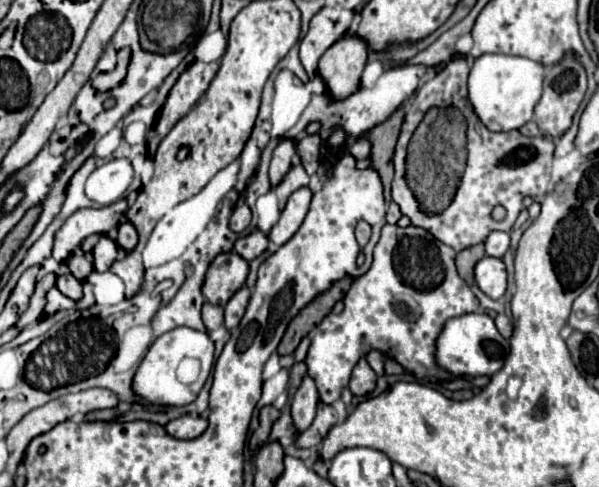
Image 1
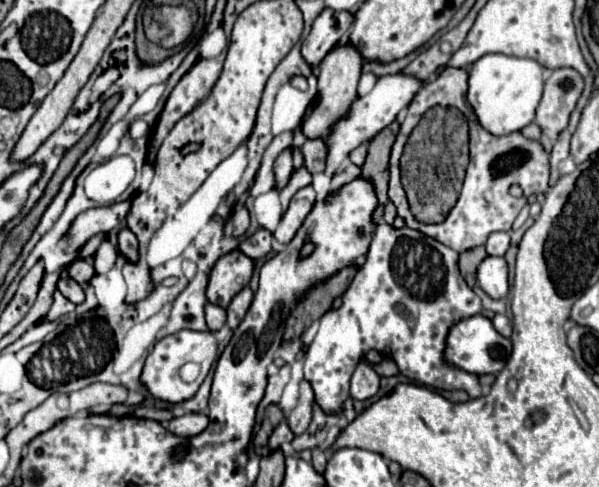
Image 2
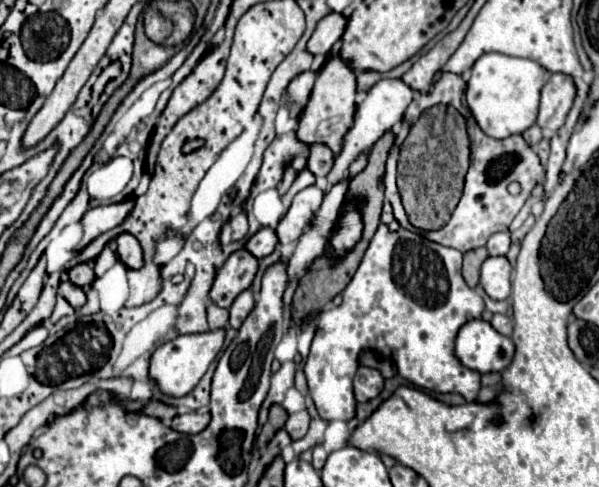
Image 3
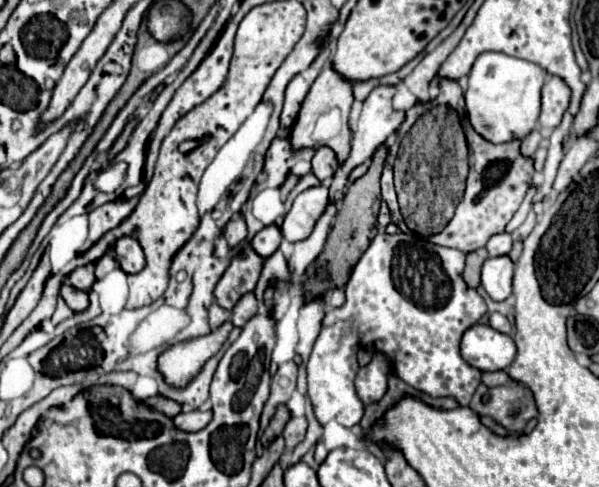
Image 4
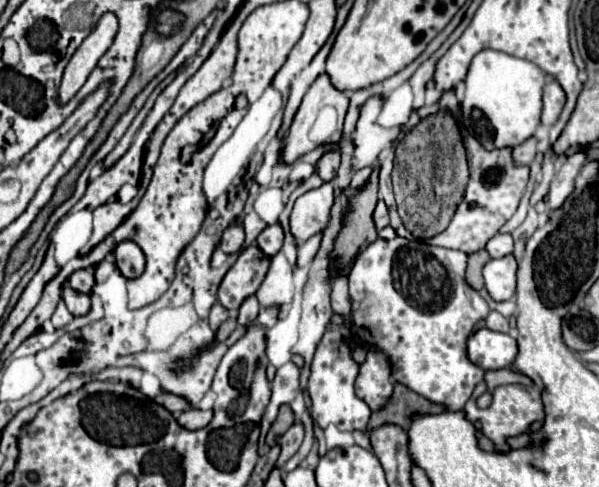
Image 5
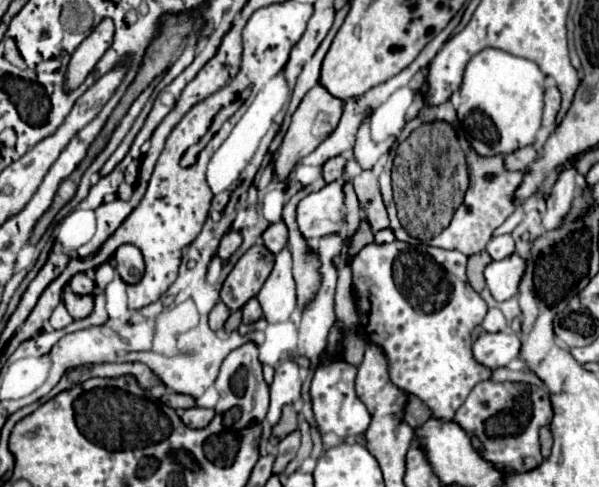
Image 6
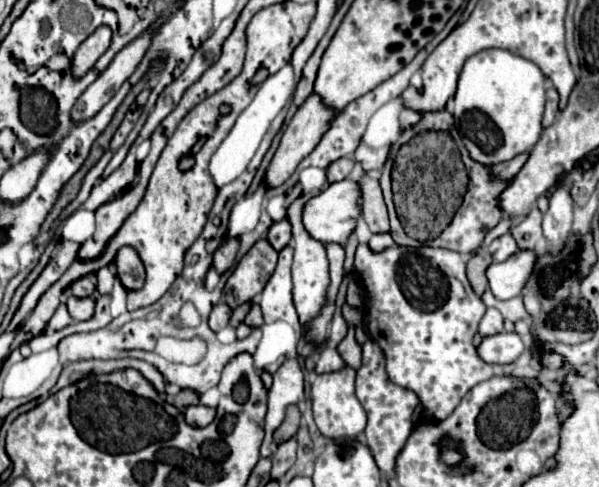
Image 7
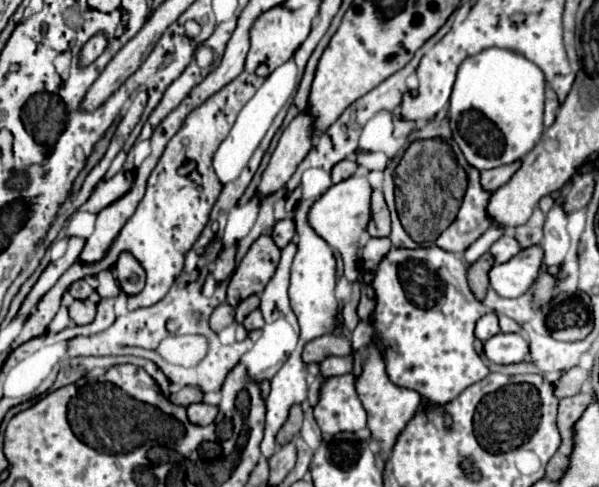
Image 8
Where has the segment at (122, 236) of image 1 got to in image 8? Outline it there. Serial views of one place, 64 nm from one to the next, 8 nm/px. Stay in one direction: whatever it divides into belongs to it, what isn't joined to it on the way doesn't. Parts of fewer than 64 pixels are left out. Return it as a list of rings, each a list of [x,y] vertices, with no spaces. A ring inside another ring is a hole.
[[[128,252],[120,254],[114,270],[116,270],[116,278],[118,278],[122,292],[126,292],[128,296],[138,294],[144,288],[144,278],[146,278],[144,268],[132,254],[128,254]]]

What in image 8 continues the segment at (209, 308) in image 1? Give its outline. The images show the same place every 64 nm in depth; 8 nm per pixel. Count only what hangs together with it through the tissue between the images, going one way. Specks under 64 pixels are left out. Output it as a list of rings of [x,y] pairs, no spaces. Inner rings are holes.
[[[220,304],[214,312],[212,312],[212,318],[210,318],[210,328],[214,330],[214,332],[220,332],[220,330],[224,330],[226,326],[230,326],[230,324],[234,324],[234,314],[236,314],[236,310],[230,306],[230,304]]]

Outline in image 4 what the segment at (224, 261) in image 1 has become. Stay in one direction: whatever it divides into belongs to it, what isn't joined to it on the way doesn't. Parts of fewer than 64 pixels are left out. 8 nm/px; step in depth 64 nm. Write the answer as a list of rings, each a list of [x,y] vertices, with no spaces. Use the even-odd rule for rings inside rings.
[[[244,246],[242,252],[226,268],[220,282],[216,284],[214,290],[216,302],[226,310],[232,310],[244,294],[254,292],[262,266],[264,266],[264,258],[258,256],[252,250],[252,246]]]

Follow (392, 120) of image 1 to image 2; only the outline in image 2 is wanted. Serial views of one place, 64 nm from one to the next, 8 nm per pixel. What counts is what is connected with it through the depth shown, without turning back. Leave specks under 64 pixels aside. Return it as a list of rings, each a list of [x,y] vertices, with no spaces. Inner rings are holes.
[[[392,122],[388,128],[384,128],[384,132],[380,132],[368,148],[368,158],[362,166],[360,178],[368,180],[374,186],[376,198],[378,198],[378,206],[372,214],[372,222],[376,224],[382,218],[382,208],[388,202],[386,190],[388,190],[388,158],[390,158],[390,148],[398,136],[398,122]]]

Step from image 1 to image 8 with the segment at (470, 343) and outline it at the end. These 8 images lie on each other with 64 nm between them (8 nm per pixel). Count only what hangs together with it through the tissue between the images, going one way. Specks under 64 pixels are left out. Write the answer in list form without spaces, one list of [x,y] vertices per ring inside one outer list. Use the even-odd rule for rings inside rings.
[[[496,334],[490,340],[484,342],[486,358],[490,358],[496,364],[518,364],[522,362],[528,352],[528,340],[522,338],[522,334]]]

